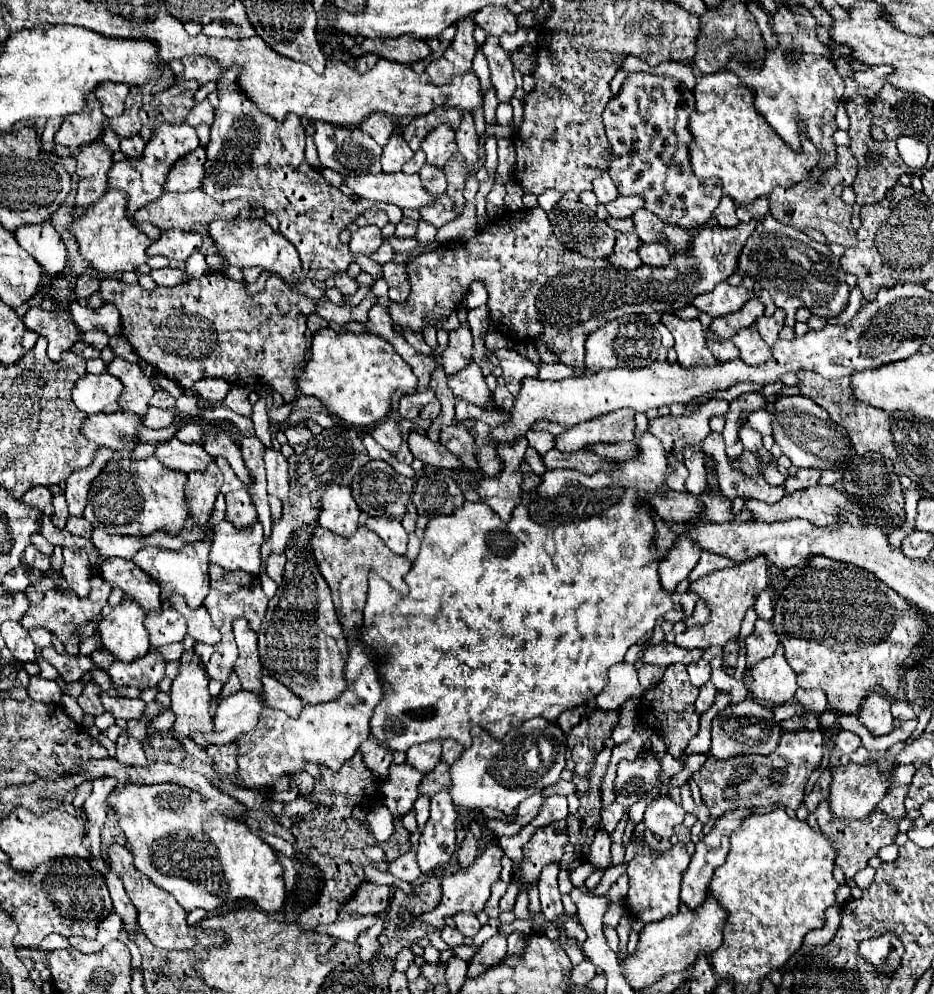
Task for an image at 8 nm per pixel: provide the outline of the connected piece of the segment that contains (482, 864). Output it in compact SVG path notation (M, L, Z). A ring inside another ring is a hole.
M486 844L480 850L480 854L476 856L476 860L474 860L474 864L470 868L464 868L464 870L458 870L454 874L444 876L442 878L440 904L434 910L422 914L418 920L442 930L444 928L444 918L448 918L448 916L454 916L458 912L482 912L486 900L490 898L490 886L496 880L500 880L500 870L502 870L500 868L500 860L502 860L502 856L504 856L504 852L500 850L500 846L488 846Z

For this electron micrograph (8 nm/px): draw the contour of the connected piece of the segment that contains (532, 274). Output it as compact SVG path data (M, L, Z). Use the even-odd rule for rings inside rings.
M520 208L516 212L504 212L502 216L488 222L480 232L458 244L438 246L434 252L426 252L406 264L411 281L410 300L402 304L390 304L388 312L404 330L424 330L428 324L436 326L442 318L448 318L452 310L464 306L464 300L472 282L484 282L488 290L488 316L492 326L506 338L532 338L542 342L550 352L558 356L558 362L574 368L578 374L586 370L584 364L584 342L590 332L604 326L622 314L652 314L652 312L674 312L686 308L688 302L704 292L714 290L718 282L724 282L738 270L738 256L744 242L754 232L756 222L738 224L734 228L706 226L694 234L694 244L688 254L672 254L672 266L652 268L640 266L638 270L614 268L608 260L590 260L568 248L558 246L558 238L552 232L546 212L538 208Z

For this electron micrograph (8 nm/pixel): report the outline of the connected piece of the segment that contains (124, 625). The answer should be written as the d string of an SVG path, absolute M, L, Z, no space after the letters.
M122 602L98 624L102 646L118 662L132 662L148 652L150 640L148 630L144 628L144 618L146 614L140 606Z

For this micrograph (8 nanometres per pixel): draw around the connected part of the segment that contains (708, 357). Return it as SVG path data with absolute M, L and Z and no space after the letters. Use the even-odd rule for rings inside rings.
M664 314L662 324L672 332L676 340L674 350L678 354L678 364L682 368L710 366L718 362L706 348L704 326L698 320L680 320L672 314Z

